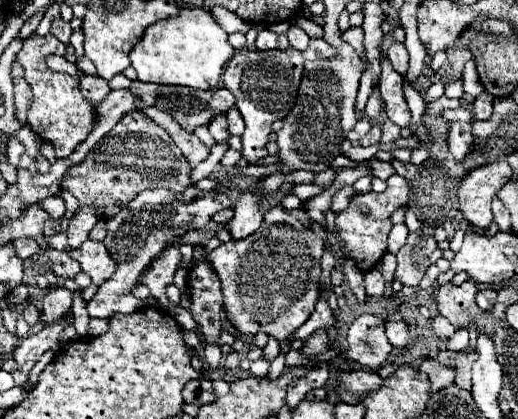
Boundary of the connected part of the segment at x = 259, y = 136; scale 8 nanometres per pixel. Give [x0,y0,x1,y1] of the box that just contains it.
[223,38,335,164]

